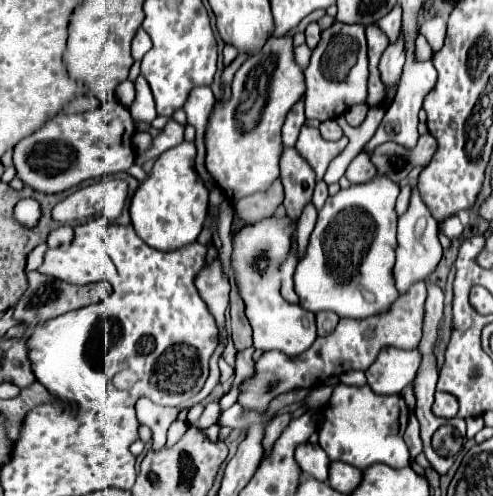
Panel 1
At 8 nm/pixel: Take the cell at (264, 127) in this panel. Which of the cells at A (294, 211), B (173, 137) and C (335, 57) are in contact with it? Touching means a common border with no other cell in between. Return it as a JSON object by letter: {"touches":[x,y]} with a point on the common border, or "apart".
{"A":{"touches":[278,162]},"B":"apart","C":{"touches":[304,80]}}

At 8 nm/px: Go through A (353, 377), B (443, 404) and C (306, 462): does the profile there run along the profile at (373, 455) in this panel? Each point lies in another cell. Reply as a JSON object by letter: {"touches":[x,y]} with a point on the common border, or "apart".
{"A":{"touches":[352,385]},"B":"apart","C":{"touches":[324,452]}}

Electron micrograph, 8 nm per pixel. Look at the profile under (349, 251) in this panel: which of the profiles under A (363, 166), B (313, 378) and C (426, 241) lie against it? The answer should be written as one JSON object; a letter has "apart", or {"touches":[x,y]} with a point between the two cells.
{"A":{"touches":[366,181]},"B":{"touches":[372,315]},"C":{"touches":[396,240]}}

